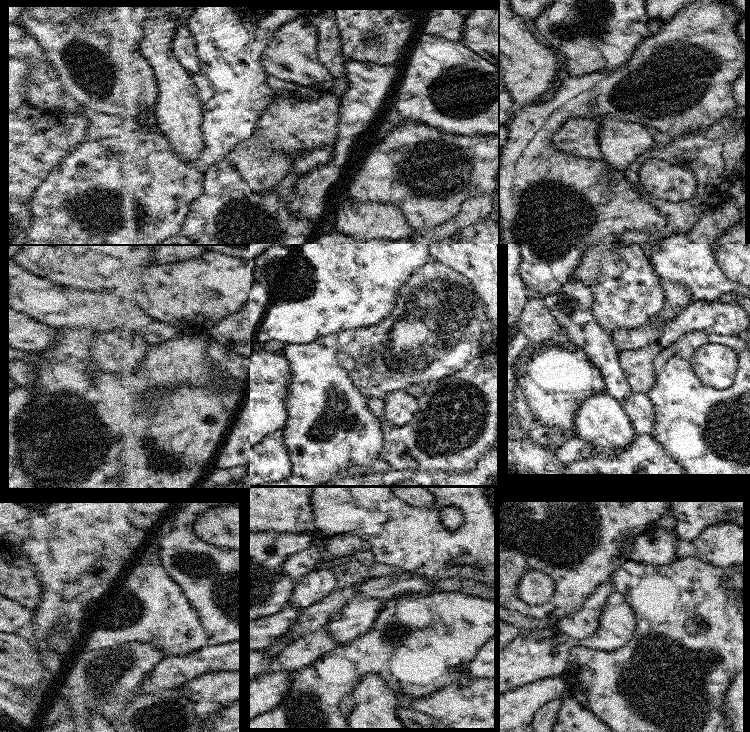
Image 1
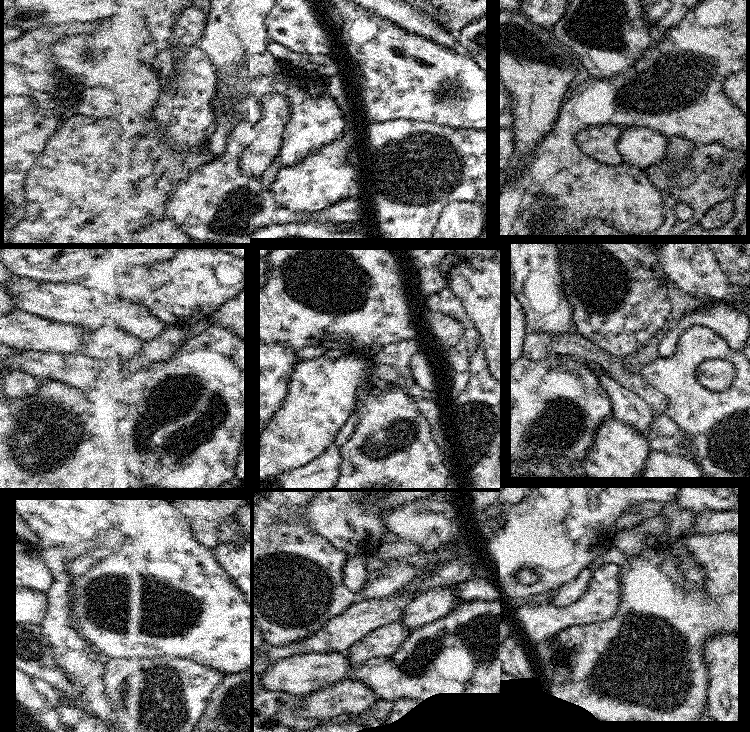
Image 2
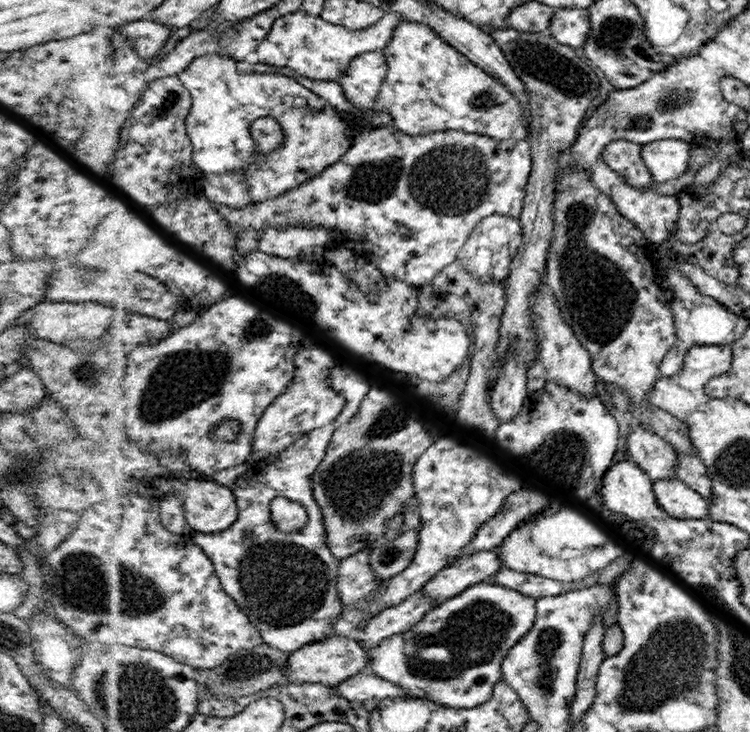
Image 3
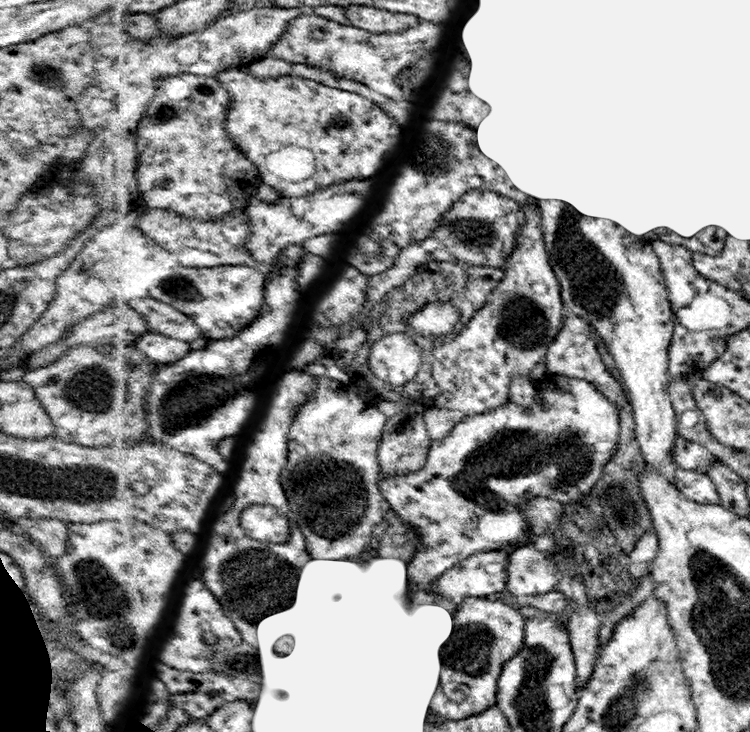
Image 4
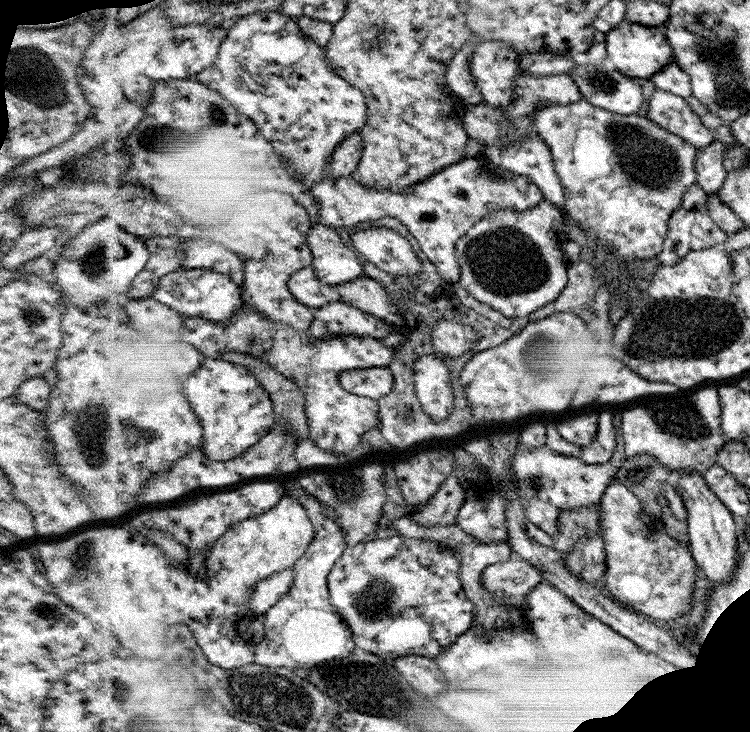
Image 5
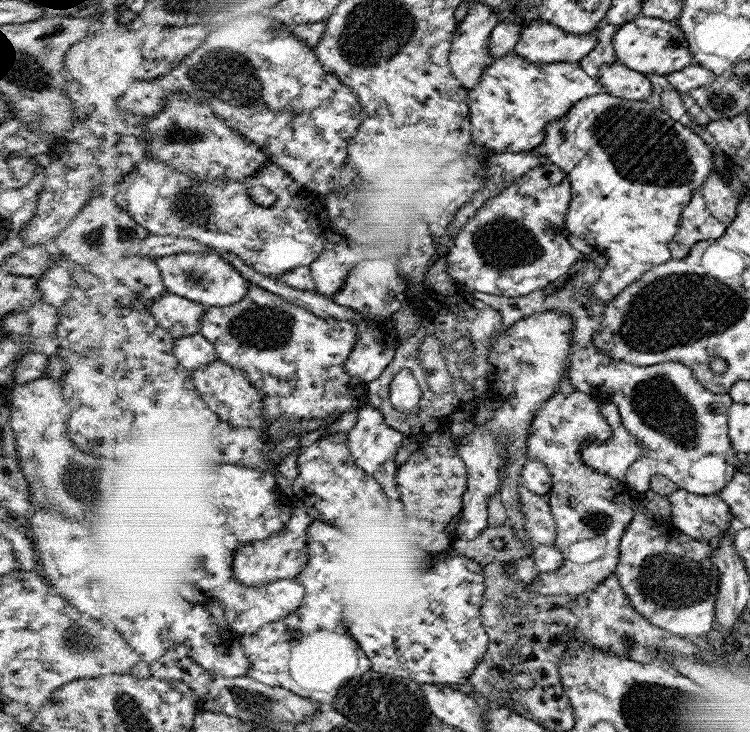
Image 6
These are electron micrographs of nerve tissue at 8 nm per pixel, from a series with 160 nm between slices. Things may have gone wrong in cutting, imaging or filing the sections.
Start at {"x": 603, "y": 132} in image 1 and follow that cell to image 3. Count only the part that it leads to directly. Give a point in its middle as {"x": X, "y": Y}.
{"x": 668, "y": 159}

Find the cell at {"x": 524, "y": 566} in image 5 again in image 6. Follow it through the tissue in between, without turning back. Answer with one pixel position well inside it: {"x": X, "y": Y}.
{"x": 592, "y": 510}

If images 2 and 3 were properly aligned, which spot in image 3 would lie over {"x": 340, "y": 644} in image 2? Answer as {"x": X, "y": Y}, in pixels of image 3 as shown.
{"x": 323, "y": 637}

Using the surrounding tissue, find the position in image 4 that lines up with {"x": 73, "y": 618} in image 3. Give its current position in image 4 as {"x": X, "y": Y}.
{"x": 99, "y": 637}

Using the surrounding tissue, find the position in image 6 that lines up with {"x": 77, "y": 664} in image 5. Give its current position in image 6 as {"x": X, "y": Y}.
{"x": 79, "y": 671}

